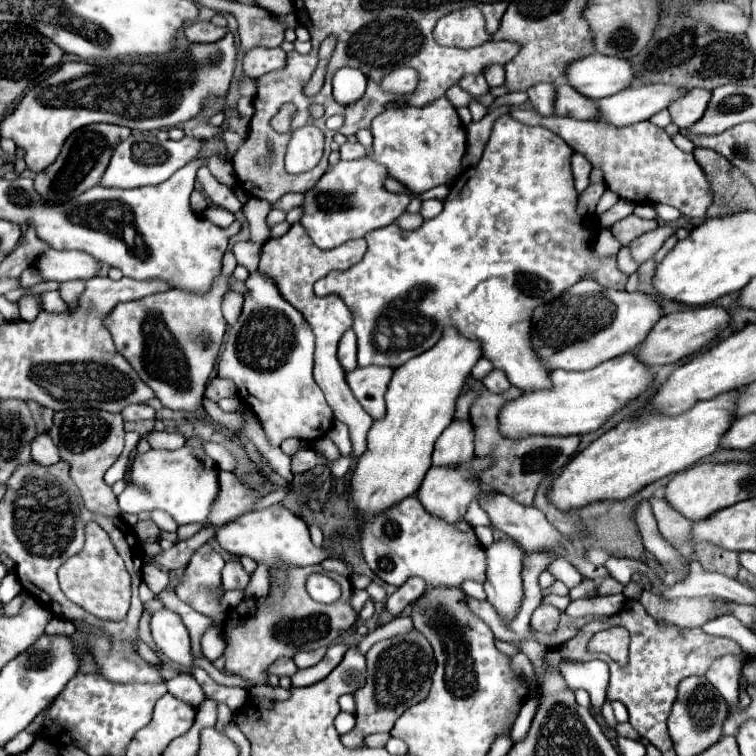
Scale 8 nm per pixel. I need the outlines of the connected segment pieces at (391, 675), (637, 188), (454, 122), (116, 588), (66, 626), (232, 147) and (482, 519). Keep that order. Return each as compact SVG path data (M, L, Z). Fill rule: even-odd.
M417 630L399 634L377 642L367 652L367 682L353 698L357 704L357 724L351 732L341 736L343 746L361 748L363 738L375 732L391 732L397 718L413 704L423 702L431 688L431 676L435 672L435 658L429 640Z
M515 108L510 115L519 122L539 124L559 134L575 152L583 154L593 168L603 170L609 190L623 200L639 204L671 204L689 218L705 218L709 206L713 204L711 184L703 168L699 168L695 156L679 150L669 134L651 122L639 122L627 128L611 128L611 124L599 124L597 120L583 122L561 116L543 118L535 110Z
M443 96L423 108L389 108L383 114L379 114L373 124L371 124L371 132L373 132L373 146L371 146L371 160L375 160L377 164L387 168L387 174L391 178L395 178L397 182L401 182L409 192L413 194L421 194L427 192L439 184L449 184L461 170L463 170L463 156L465 156L465 142L467 142L467 134L463 130L463 122L457 116L457 110L451 106L451 102Z
M95 522L87 524L85 530L85 546L81 554L69 558L59 568L59 584L63 594L85 608L87 612L95 614L103 620L123 620L129 610L129 598L131 598L131 580L125 570L125 564L121 556L117 554L109 534Z
M53 618L45 630L45 634L53 636L53 634L65 634L65 636L73 636L77 628L69 622L69 620L63 620L63 618Z
M227 130L227 152L225 152L225 158L231 160L233 158L233 152L239 150L243 146L243 142L245 142L245 138L241 134Z
M477 500L469 506L469 510L467 510L467 514L465 514L465 518L463 518L467 524L471 524L471 526L491 526L489 524L489 516L481 510L481 506L477 504Z

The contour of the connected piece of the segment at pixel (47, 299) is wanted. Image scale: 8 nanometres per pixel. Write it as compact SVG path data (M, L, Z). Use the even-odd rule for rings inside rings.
M43 292L41 300L43 300L43 310L47 310L47 312L61 313L68 310L65 302L61 300L59 292Z

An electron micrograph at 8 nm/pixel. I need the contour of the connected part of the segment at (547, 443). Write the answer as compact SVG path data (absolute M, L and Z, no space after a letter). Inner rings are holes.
M475 382L473 390L479 392L479 398L471 406L471 422L475 426L475 454L495 458L495 464L481 474L481 480L483 484L491 484L491 488L497 492L511 496L519 504L531 506L541 480L567 464L567 460L575 454L581 436L527 436L523 440L511 440L499 432L499 412L503 404L517 400L523 392L513 386L503 394L493 394L481 382Z

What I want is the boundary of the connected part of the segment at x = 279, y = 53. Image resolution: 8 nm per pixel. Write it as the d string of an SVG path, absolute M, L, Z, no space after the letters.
M259 46L259 48L251 48L245 54L243 70L249 78L257 80L263 74L269 74L269 72L275 72L275 70L283 68L285 60L287 60L285 50L281 50L281 48L261 48Z

